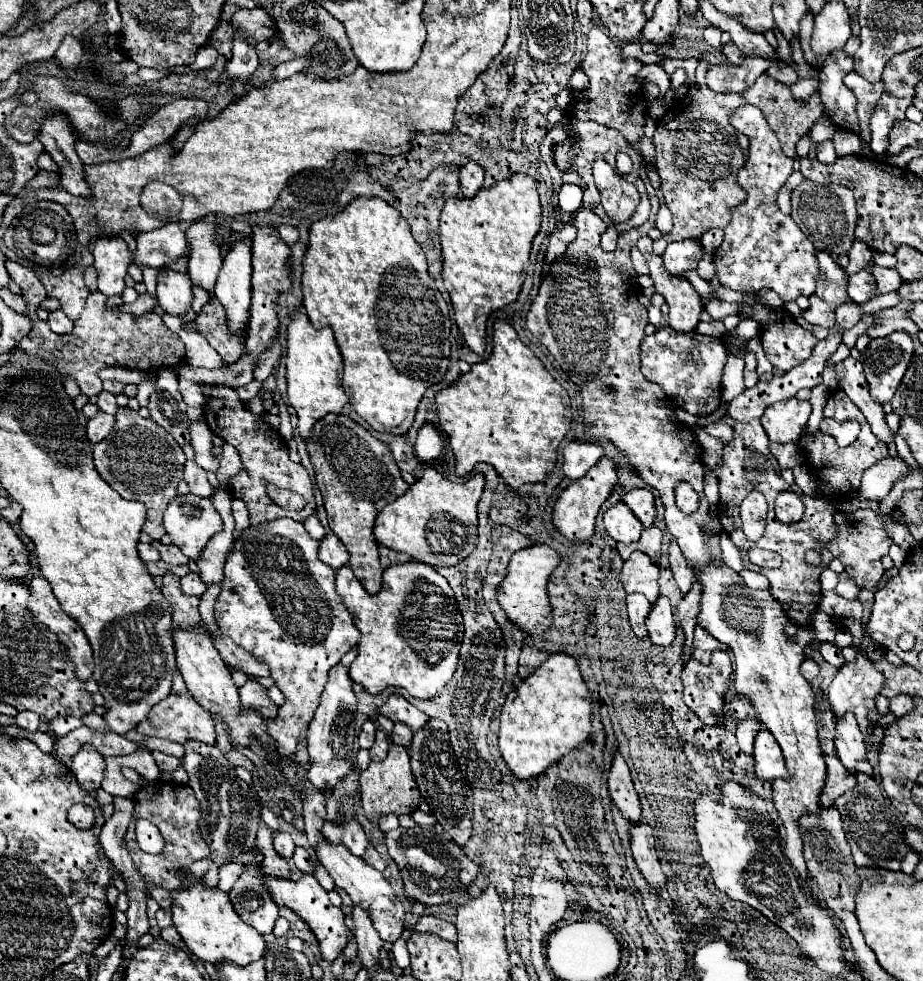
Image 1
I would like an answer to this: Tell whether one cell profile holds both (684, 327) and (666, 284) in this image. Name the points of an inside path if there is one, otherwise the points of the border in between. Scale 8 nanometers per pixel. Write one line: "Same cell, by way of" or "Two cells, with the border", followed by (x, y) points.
Same cell, by way of (688, 307)

